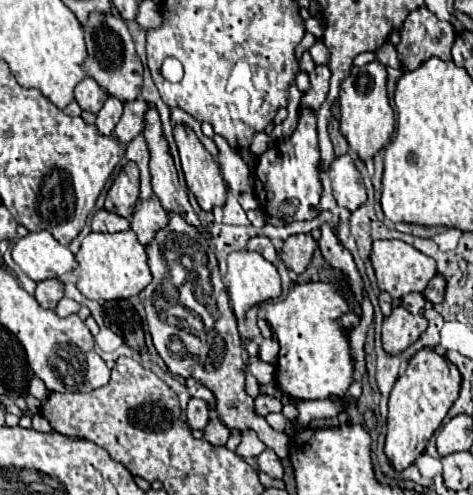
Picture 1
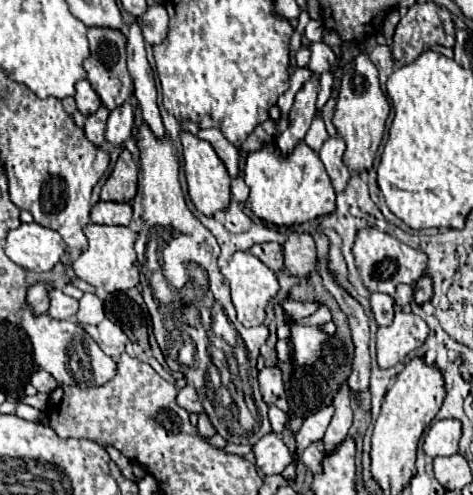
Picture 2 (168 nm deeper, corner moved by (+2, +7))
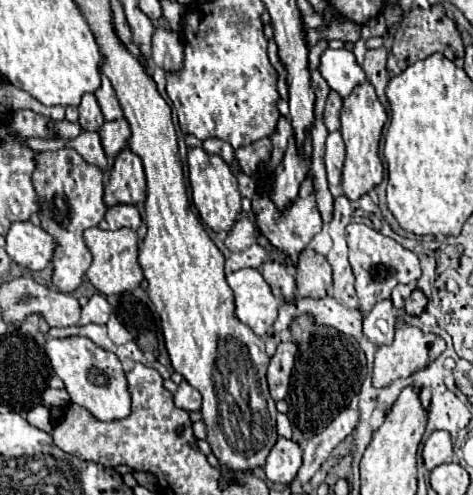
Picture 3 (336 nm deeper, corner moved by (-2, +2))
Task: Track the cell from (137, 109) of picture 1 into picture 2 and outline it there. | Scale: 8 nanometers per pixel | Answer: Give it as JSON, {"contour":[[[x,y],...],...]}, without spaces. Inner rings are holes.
{"contour":[[[123,103],[121,107],[113,109],[105,125],[105,139],[115,147],[125,143],[131,137],[133,121],[135,121],[135,113],[133,113],[131,103]]]}

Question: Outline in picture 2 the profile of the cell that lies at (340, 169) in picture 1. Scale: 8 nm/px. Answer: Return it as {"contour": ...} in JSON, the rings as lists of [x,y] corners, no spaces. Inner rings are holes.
{"contour":[[[329,137],[319,151],[319,157],[321,157],[325,171],[331,177],[331,185],[337,193],[345,189],[345,185],[351,177],[349,169],[343,163],[343,153],[345,153],[345,141],[341,137]]]}

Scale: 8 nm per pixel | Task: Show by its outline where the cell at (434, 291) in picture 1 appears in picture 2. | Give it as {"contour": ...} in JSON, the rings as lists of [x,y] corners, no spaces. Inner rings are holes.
{"contour":[[[423,275],[417,283],[415,283],[415,303],[423,305],[433,297],[433,287],[431,287],[431,277]]]}

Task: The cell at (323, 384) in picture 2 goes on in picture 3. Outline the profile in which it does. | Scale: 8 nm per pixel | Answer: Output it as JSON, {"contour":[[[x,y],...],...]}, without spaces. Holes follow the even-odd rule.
{"contour":[[[301,314],[291,322],[291,336],[299,344],[299,354],[289,386],[289,420],[293,424],[293,442],[305,442],[307,438],[323,432],[333,418],[343,410],[361,388],[367,366],[365,354],[351,336],[339,334],[335,328],[317,326],[311,314]]]}

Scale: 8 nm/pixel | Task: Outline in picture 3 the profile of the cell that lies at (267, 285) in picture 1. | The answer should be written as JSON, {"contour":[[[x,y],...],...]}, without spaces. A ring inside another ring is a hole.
{"contour":[[[241,268],[227,276],[235,294],[235,314],[255,334],[265,336],[273,330],[281,298],[275,296],[257,268]]]}

